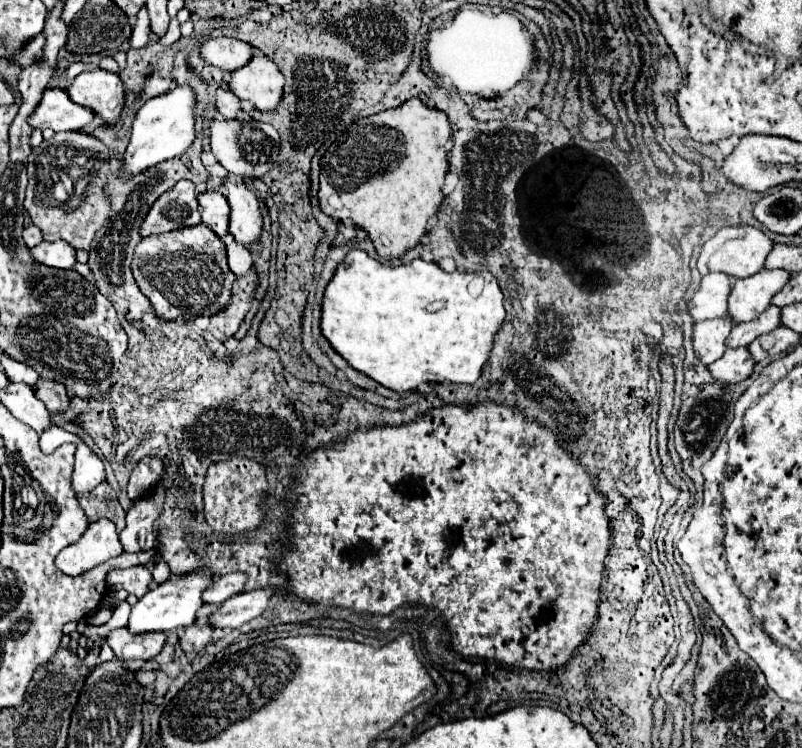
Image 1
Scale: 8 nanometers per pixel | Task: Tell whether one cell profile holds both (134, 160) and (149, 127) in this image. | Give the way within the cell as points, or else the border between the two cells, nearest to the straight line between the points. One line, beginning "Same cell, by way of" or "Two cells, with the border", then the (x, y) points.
Same cell, by way of (142, 153)

